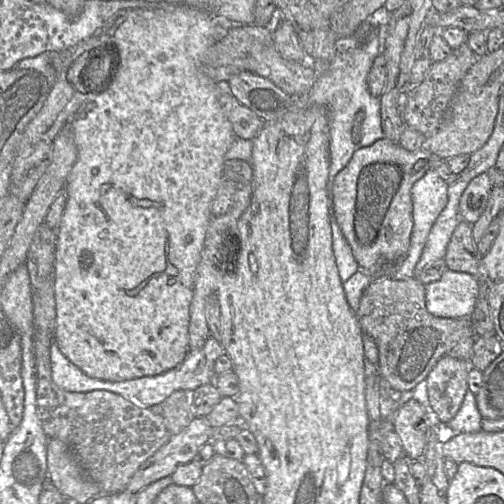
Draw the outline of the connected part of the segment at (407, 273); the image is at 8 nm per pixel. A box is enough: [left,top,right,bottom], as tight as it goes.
[390,169,448,280]

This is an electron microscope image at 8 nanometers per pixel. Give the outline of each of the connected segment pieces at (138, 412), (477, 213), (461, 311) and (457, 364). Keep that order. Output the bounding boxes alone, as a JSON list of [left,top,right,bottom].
[[35,325,171,494],[459,173,492,225],[425,269,478,318],[428,356,469,424]]

